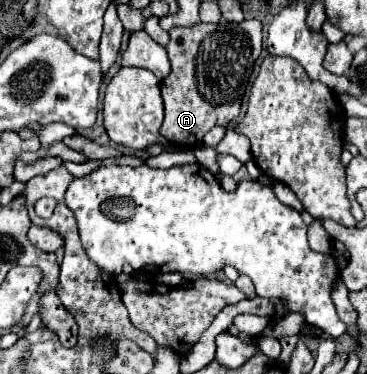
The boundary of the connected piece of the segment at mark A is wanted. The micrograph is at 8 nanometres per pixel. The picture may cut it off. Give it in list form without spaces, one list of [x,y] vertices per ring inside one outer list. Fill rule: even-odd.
[[[258,20],[244,22],[220,22],[220,24],[194,24],[194,26],[174,26],[170,28],[170,42],[166,52],[172,64],[170,74],[160,82],[164,98],[164,124],[160,134],[172,144],[184,150],[196,150],[202,146],[202,136],[214,126],[228,126],[240,114],[240,102],[252,74],[252,66],[262,50],[262,24]]]

